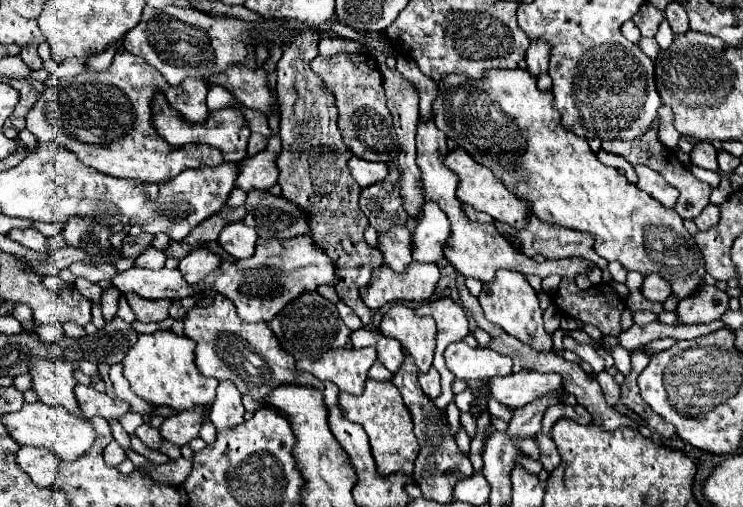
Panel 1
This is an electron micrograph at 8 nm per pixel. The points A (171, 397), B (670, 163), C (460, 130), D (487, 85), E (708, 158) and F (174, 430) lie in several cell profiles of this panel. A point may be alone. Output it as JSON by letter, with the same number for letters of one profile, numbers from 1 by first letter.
{"A":1,"B":2,"C":3,"D":3,"E":4,"F":5}

